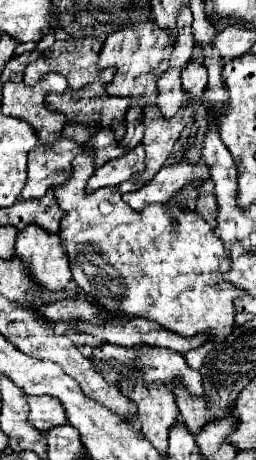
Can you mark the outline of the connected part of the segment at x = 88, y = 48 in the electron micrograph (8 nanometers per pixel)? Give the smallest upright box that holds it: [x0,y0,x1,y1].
[23,39,113,91]

